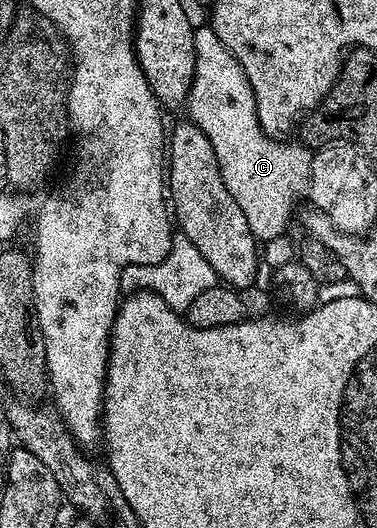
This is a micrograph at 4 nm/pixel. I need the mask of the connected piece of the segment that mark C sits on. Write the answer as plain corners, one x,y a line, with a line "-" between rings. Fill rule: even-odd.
212,26
193,32
193,83
189,86
188,118
211,141
226,189
239,205
253,238
263,243
263,263
276,269
294,262
295,243
281,235
289,214
309,185
310,148
264,135
257,120
257,103
241,67
222,46

